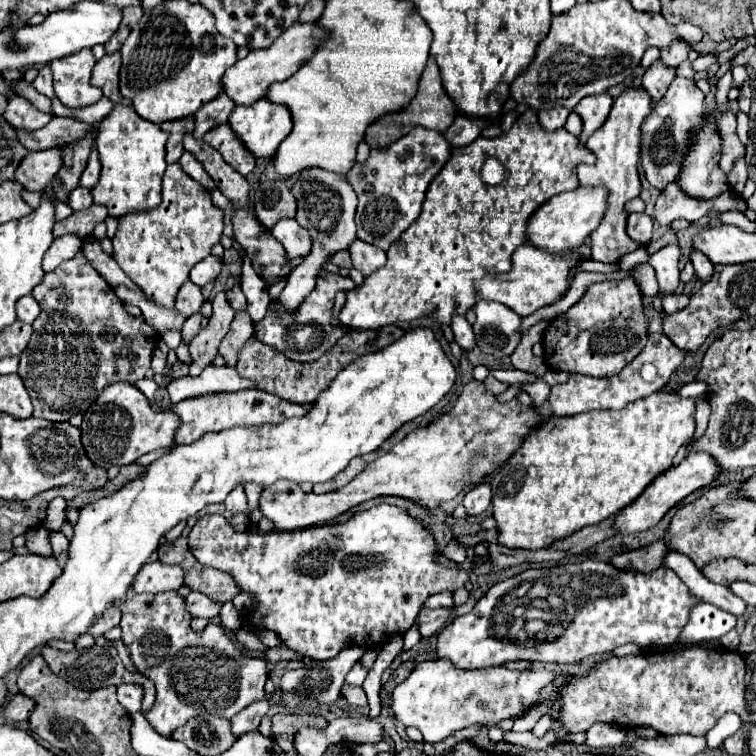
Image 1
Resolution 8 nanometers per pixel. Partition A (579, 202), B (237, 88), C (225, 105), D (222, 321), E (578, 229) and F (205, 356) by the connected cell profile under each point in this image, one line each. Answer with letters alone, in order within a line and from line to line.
A E
B
C
D F

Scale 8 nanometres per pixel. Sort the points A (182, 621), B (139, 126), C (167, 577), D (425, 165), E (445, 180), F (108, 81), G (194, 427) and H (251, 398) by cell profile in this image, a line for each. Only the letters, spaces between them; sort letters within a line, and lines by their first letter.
A
B
C
D
E
F
G H

